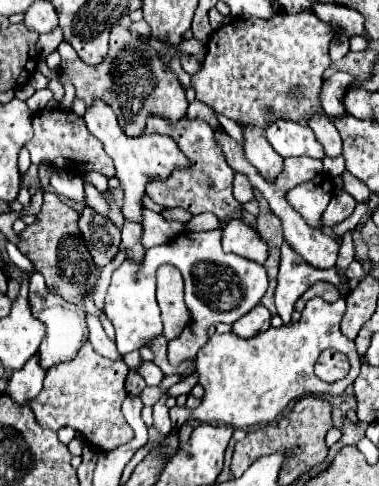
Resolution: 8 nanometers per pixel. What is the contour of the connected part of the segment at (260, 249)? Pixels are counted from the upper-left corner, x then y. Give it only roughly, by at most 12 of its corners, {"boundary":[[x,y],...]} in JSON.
{"boundary":[[250,224],[224,226],[222,246],[260,264],[268,258],[264,238]]}

